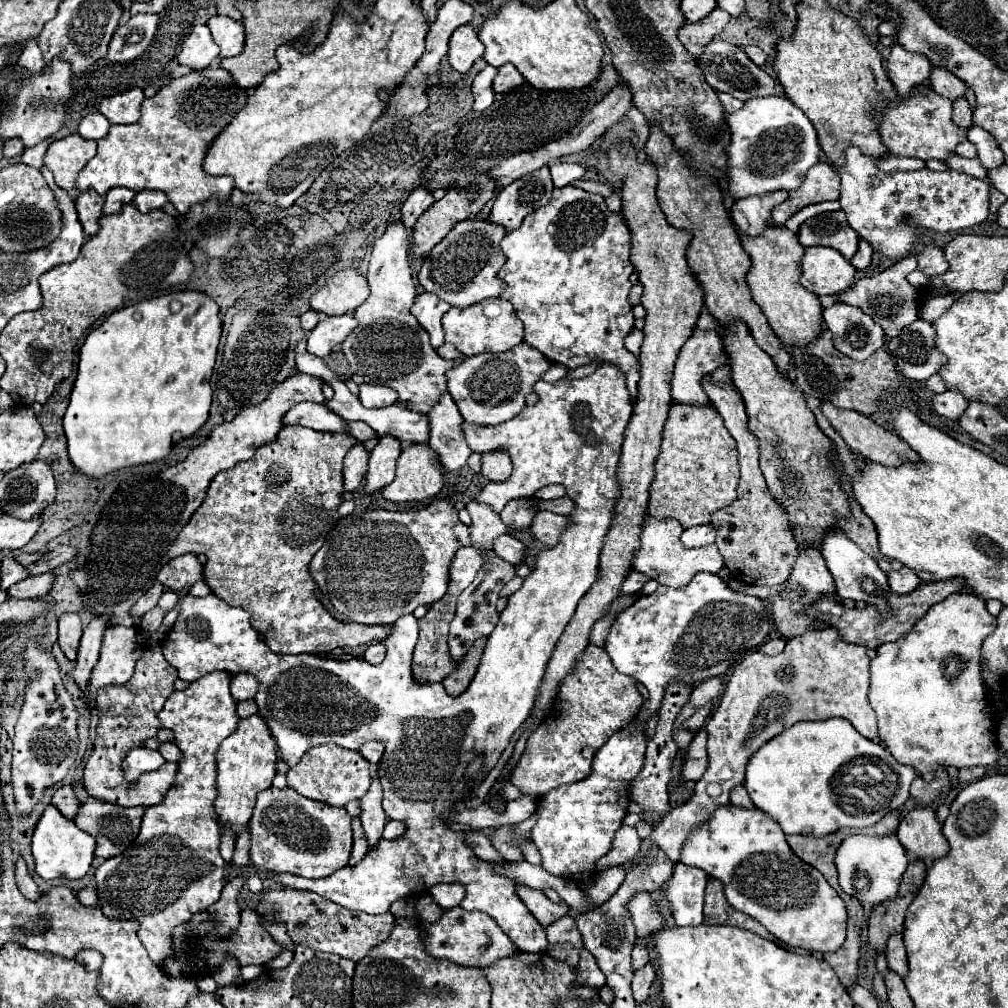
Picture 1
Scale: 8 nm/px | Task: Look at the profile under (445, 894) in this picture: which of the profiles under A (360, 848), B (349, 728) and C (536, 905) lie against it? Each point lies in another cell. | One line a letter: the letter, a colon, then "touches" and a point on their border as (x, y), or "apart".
A: apart
B: touches (451, 882)
C: apart

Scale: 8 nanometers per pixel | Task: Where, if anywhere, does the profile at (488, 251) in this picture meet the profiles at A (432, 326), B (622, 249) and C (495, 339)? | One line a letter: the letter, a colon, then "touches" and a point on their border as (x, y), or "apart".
A: touches (438, 297)
B: touches (503, 264)
C: touches (475, 302)

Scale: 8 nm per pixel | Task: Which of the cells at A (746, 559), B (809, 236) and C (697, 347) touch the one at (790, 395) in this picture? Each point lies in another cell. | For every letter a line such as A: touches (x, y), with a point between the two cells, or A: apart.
A: touches (760, 467)
B: apart
C: touches (725, 348)

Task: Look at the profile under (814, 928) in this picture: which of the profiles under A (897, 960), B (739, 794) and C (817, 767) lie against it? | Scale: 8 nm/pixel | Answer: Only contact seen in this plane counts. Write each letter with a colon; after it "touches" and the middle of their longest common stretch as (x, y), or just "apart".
A: apart
B: touches (742, 806)
C: touches (771, 818)

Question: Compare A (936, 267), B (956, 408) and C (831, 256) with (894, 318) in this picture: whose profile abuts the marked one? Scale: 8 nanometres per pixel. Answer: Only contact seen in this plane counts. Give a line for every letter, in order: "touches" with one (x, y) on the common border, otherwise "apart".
A: touches (917, 260)
B: apart
C: touches (848, 287)

